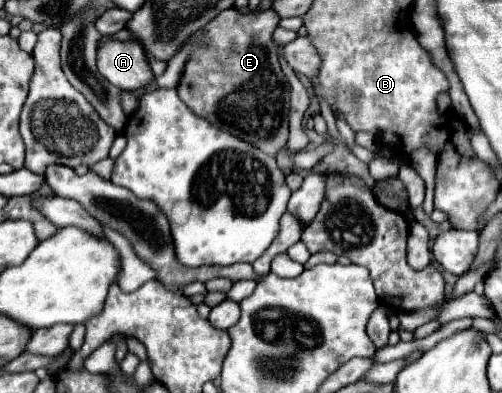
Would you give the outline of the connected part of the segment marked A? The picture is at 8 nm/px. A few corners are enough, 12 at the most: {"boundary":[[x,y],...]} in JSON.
{"boundary":[[110,40],[98,70],[120,90],[156,80],[142,46]]}

